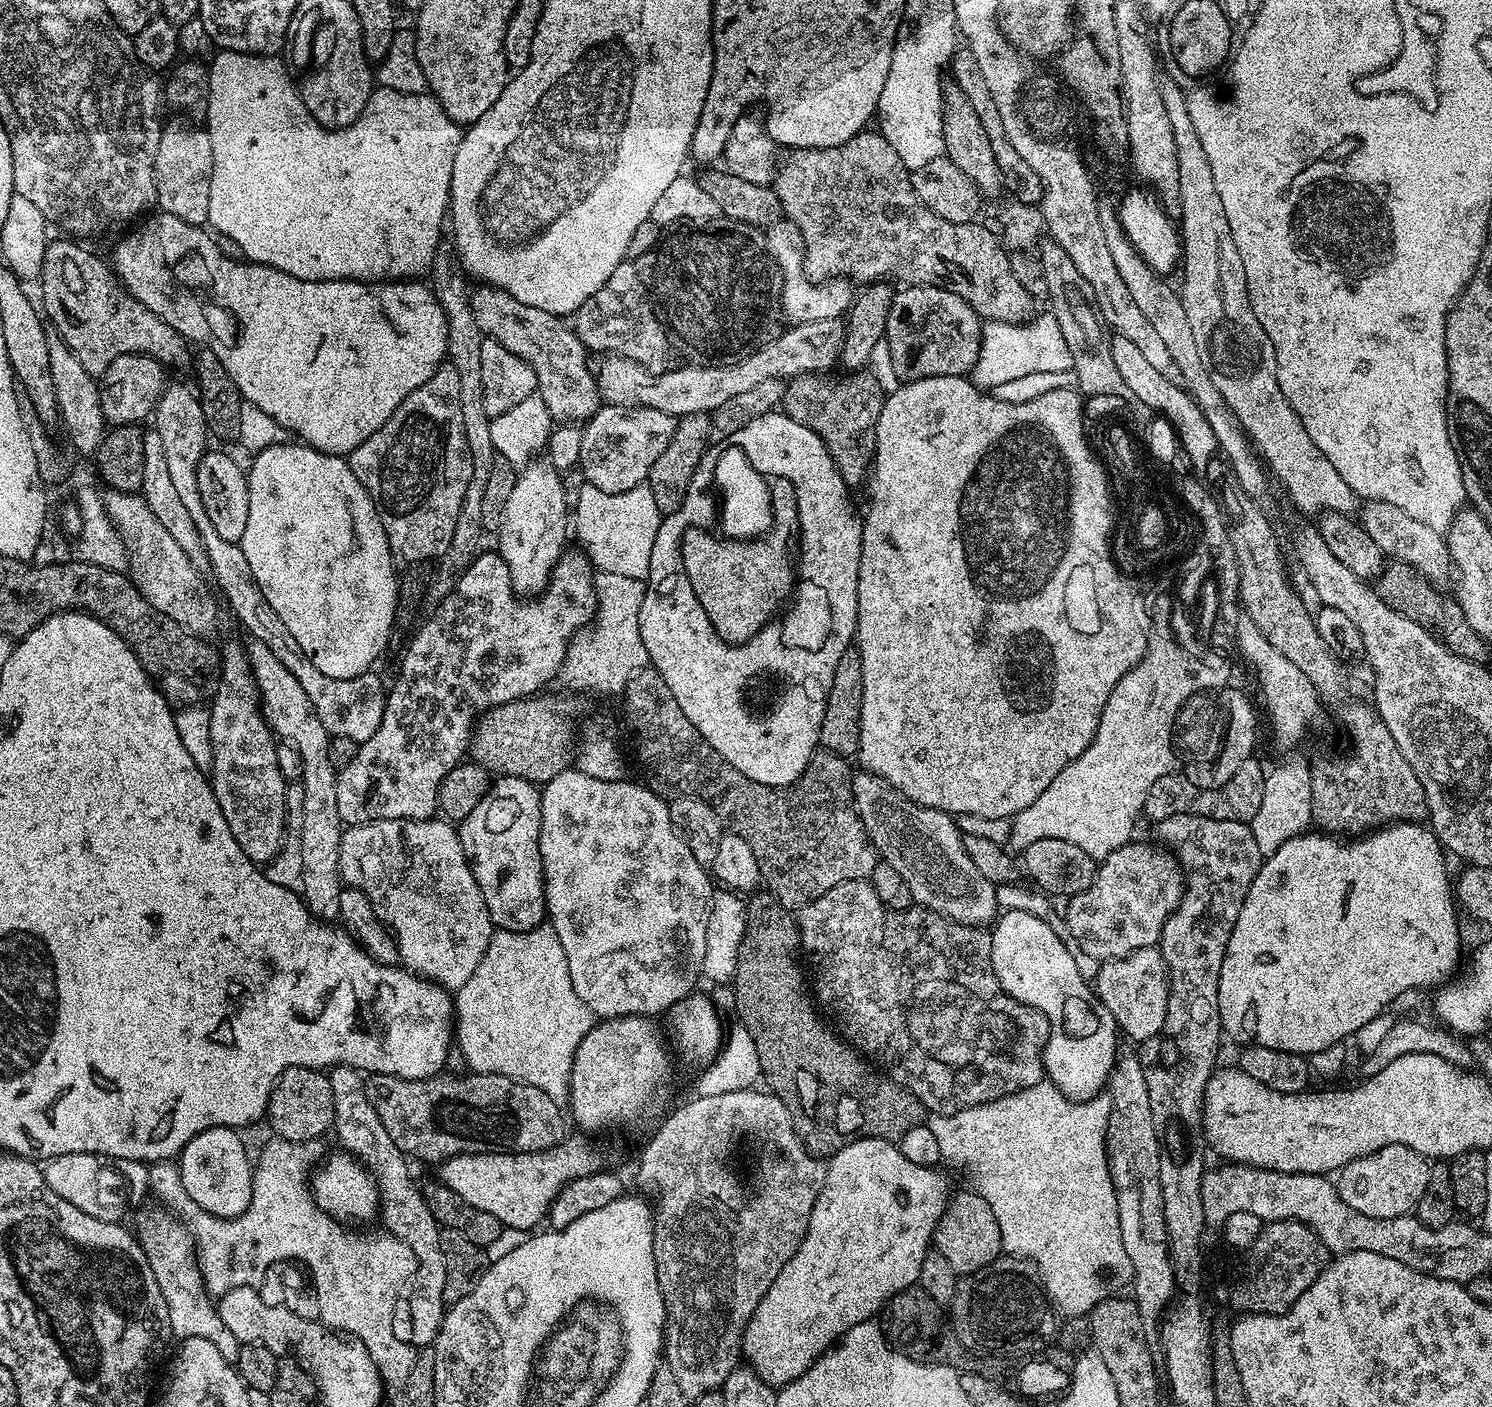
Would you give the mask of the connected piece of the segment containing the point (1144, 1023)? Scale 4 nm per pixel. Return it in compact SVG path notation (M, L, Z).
M1159 947L1134 950L1134 954L1103 961L1097 968L1094 991L1116 1019L1117 1029L1135 1042L1154 1038L1166 1022L1168 1005L1168 968Z

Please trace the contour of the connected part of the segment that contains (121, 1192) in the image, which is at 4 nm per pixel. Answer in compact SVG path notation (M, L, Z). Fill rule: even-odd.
M71 1152L52 1157L43 1165L42 1171L50 1190L54 1190L58 1198L66 1198L70 1206L78 1206L78 1210L106 1222L120 1222L125 1219L124 1211L130 1208L129 1190L115 1163L92 1152Z

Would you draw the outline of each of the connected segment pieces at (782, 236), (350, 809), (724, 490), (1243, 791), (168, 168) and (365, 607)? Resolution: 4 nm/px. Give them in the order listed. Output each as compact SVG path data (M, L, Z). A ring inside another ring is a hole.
M782 218L777 224L773 224L767 229L766 243L772 253L772 259L779 266L780 273L784 275L780 306L785 321L792 324L805 324L806 322L818 322L818 318L839 319L847 313L854 299L853 285L843 278L817 282L805 274L804 239L798 226L794 226L794 222Z
M487 550L481 551L472 564L456 580L455 586L450 590L446 599L440 601L431 609L432 617L417 630L412 636L412 641L408 644L408 649L404 652L404 661L400 668L404 672L412 672L412 728L402 721L396 720L385 722L380 725L365 744L360 745L358 754L345 768L339 769L336 774L336 789L338 790L338 814L345 825L369 824L375 820L430 820L438 812L438 790L442 786L442 778L454 770L469 755L472 742L472 730L476 727L477 719L484 715L490 708L497 708L511 700L522 700L526 696L535 696L541 691L543 684L548 684L557 679L560 667L564 661L564 655L568 653L568 644L572 637L583 628L589 627L592 621L596 619L596 572L592 561L589 560L588 553L583 550L565 551L560 557L560 561L554 566L552 576L548 579L544 591L531 597L521 598L518 593L512 589L510 582L510 570L506 562L499 554L499 551Z
M739 446L720 448L714 470L714 488L718 493L718 525L720 524L721 528L719 531L725 537L746 540L769 531L772 526L772 495L769 492L767 477L745 449Z
M1253 758L1242 762L1242 766L1238 766L1238 774L1234 774L1234 778L1230 778L1230 782L1217 788L1194 786L1194 782L1190 782L1190 778L1173 770L1170 774L1158 778L1158 782L1154 782L1154 786L1150 786L1150 790L1146 794L1143 815L1149 816L1152 822L1165 820L1174 814L1194 814L1215 820L1251 822L1254 814L1258 814L1258 806L1262 806L1262 786L1266 775L1266 768L1263 768L1258 760Z
M180 122L184 124L168 124L163 125L160 133L160 141L158 142L158 154L154 154L154 182L156 183L156 204L159 211L166 214L174 214L174 218L182 218L182 222L187 224L194 224L197 226L204 226L208 224L208 215L210 214L210 178L214 170L214 150L210 146L210 138L207 131L203 127L193 126L188 122Z
M287 442L276 444L269 448L259 449L255 453L252 465L247 465L246 475L248 478L248 501L250 502L250 514L246 518L246 530L238 542L242 551L246 554L246 562L250 562L250 574L254 574L254 582L258 582L258 590L270 602L270 610L282 618L282 626L290 630L294 642L326 674L326 678L354 678L361 676L363 672L373 667L372 663L384 652L388 639L392 636L392 628L396 624L396 594L398 591L398 568L394 563L394 557L390 550L390 542L386 538L386 530L382 530L382 522L370 494L354 478L352 468L343 456L331 456L325 452L319 452L308 447L303 442Z

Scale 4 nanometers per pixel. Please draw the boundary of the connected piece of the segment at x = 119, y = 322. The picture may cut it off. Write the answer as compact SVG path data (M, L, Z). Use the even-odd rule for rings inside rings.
M72 238L63 239L49 239L42 258L42 274L38 281L40 296L44 299L42 312L88 373L103 377L114 358L135 352L152 356L165 366L173 364L176 368L187 369L194 360L189 341L178 334L174 326L166 326L158 314L146 310L142 302L135 300L117 280L115 271L105 261L104 265L90 249L83 248L80 245L83 243Z

